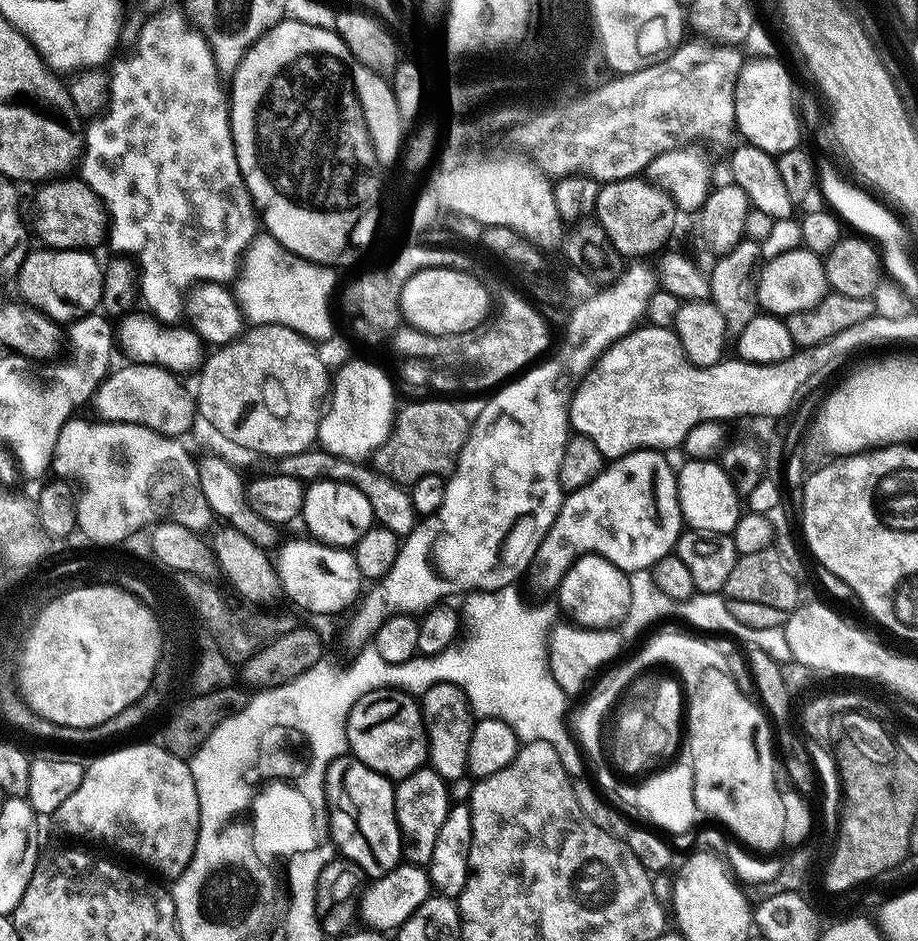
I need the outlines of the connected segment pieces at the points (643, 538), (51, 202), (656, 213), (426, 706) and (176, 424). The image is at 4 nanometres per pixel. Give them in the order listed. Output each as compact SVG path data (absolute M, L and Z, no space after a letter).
M639 448L637 452L611 461L586 486L565 495L558 518L554 518L554 526L550 526L534 561L536 580L542 587L555 589L568 567L580 556L601 556L606 562L618 566L618 570L635 574L647 573L662 558L673 555L685 523L676 497L676 472L664 456L667 455L660 450Z
M53 178L47 182L41 183L39 185L40 188L37 190L36 193L32 196L32 224L30 220L30 232L32 235L32 232L34 235L37 236L38 239L40 239L39 243L43 245L43 247L46 248L78 248L81 250L92 250L95 249L95 244L99 242L101 243L101 240L105 237L106 234L106 213L103 208L103 205L101 204L100 200L97 199L95 194L92 193L92 191L87 188L83 182L83 180L79 178L73 178L73 180L68 180L69 178Z
M643 175L607 181L597 196L595 211L610 238L611 248L624 258L648 258L651 252L658 251L671 238L678 217L671 194Z
M453 684L430 686L419 697L424 725L428 731L428 764L443 780L455 782L468 772L468 755L472 749L474 713L464 691Z
M125 363L125 368L113 367L103 382L97 386L95 394L90 401L90 408L97 412L101 421L109 424L137 424L146 426L163 436L183 437L184 431L192 424L192 416L197 415L198 409L194 403L194 396L179 384L177 377L156 364Z

